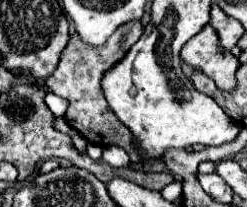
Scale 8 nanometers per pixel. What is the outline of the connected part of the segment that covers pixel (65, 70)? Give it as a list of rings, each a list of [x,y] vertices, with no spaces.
[[[132,20],[128,24],[122,24],[106,44],[102,44],[100,48],[92,46],[92,44],[84,44],[76,34],[70,36],[68,46],[62,52],[60,64],[54,70],[54,74],[46,80],[46,88],[58,96],[64,96],[70,102],[68,108],[68,116],[66,122],[76,128],[90,144],[98,144],[98,146],[120,146],[130,154],[130,160],[134,164],[142,164],[144,158],[140,158],[138,150],[134,148],[134,136],[132,132],[114,116],[112,108],[108,106],[104,92],[100,88],[100,80],[102,76],[114,66],[118,64],[124,54],[132,48],[132,44],[138,42],[138,38],[142,36],[142,24],[140,20]]]

